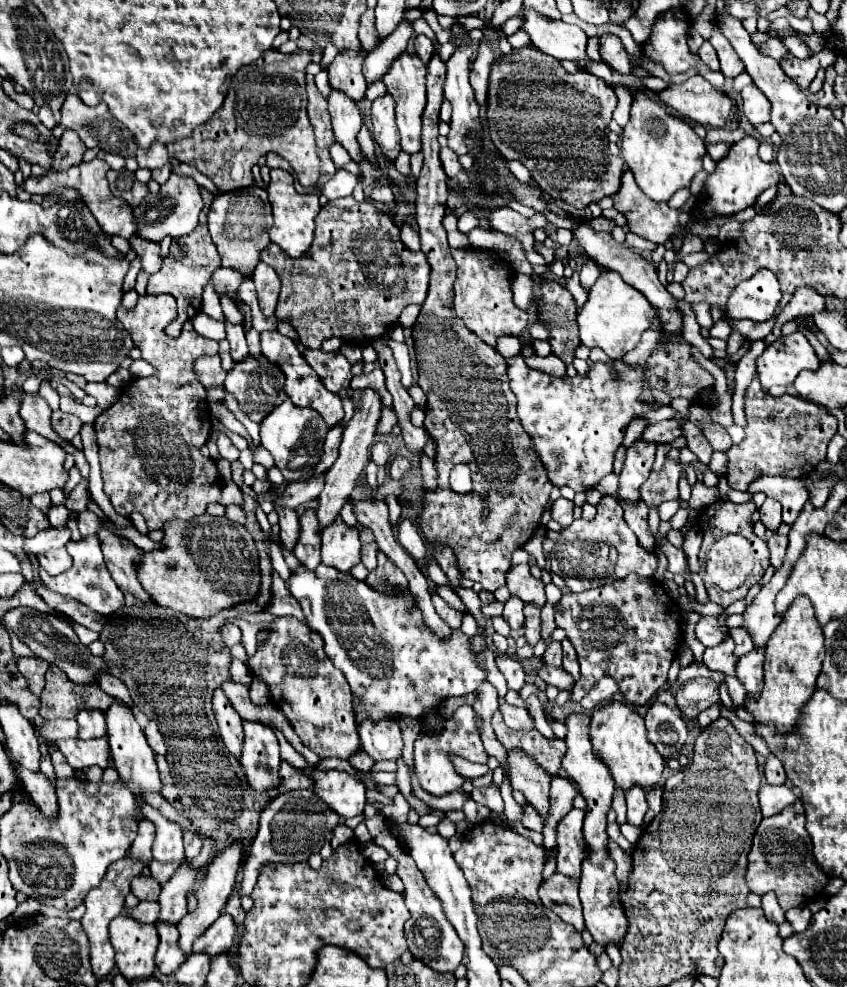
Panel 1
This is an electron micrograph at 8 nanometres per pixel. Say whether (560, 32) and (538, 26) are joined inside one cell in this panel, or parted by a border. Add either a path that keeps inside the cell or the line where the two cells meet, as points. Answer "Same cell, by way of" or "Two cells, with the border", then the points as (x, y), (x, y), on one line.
Same cell, by way of (549, 29)

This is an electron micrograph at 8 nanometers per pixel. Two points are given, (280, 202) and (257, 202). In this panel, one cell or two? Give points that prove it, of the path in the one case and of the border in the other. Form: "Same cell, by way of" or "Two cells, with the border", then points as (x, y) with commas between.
Two cells, with the border (268, 190), (268, 200), (271, 204), (274, 219), (273, 226), (269, 231), (270, 240), (272, 242)

